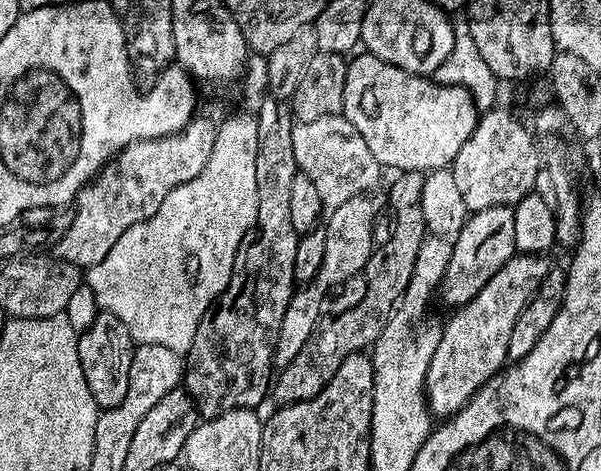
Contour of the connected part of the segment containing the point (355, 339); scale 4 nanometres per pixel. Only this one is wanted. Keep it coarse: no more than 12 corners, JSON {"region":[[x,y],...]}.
{"region":[[423,172],[393,176],[390,236],[273,376],[278,407],[320,394],[377,342],[427,239]]}

